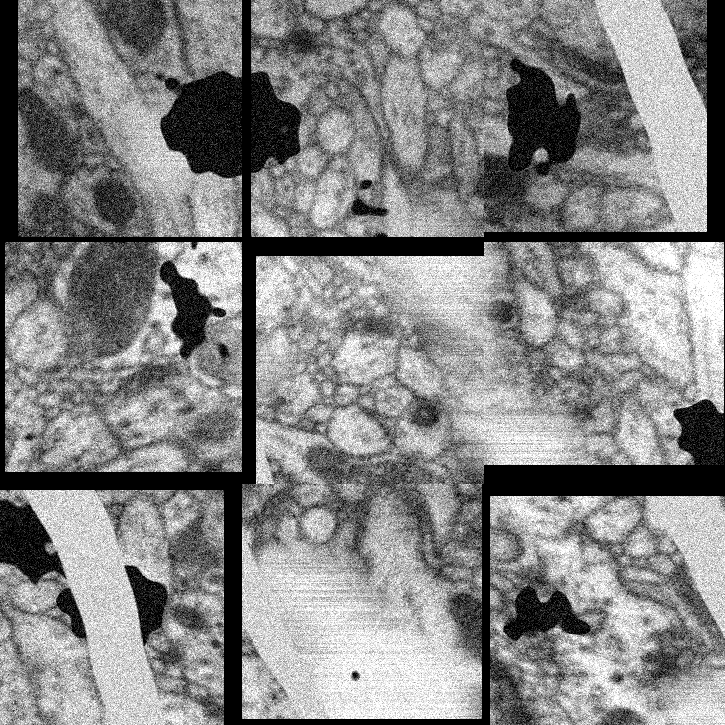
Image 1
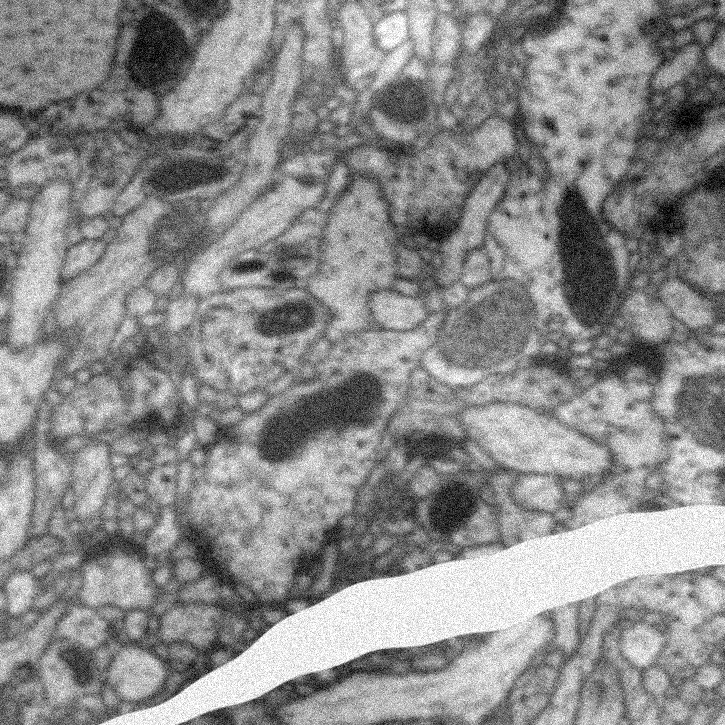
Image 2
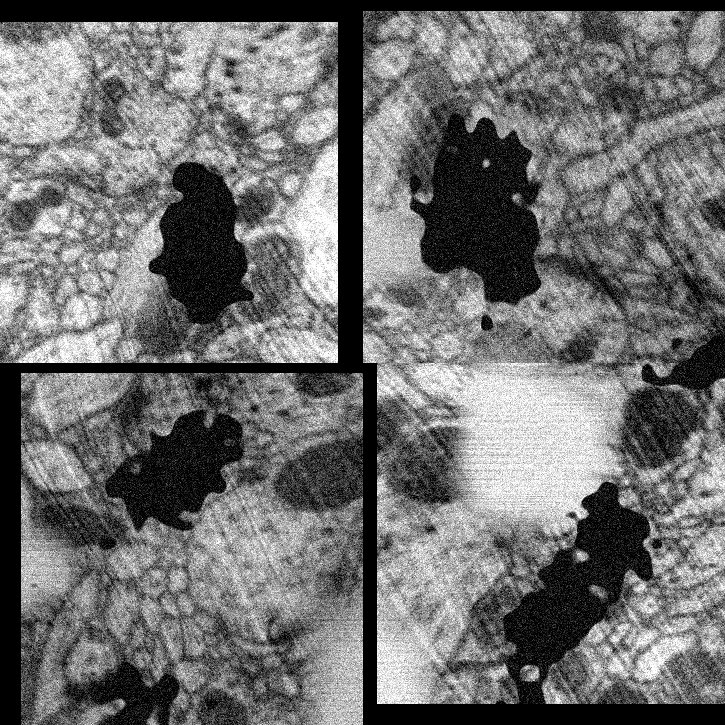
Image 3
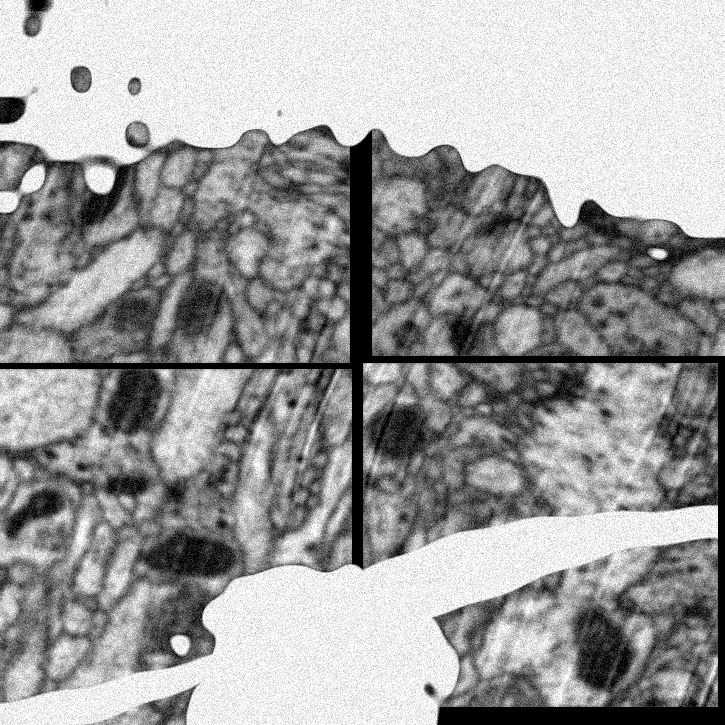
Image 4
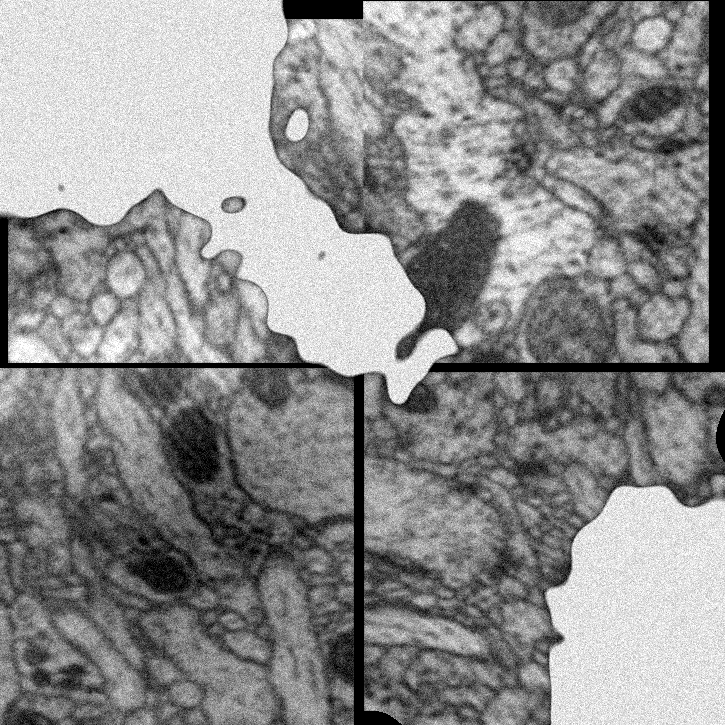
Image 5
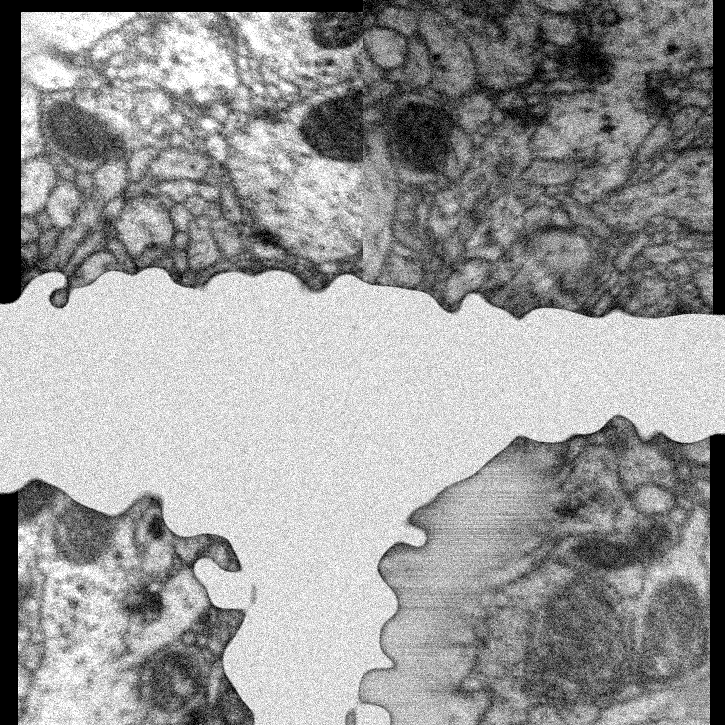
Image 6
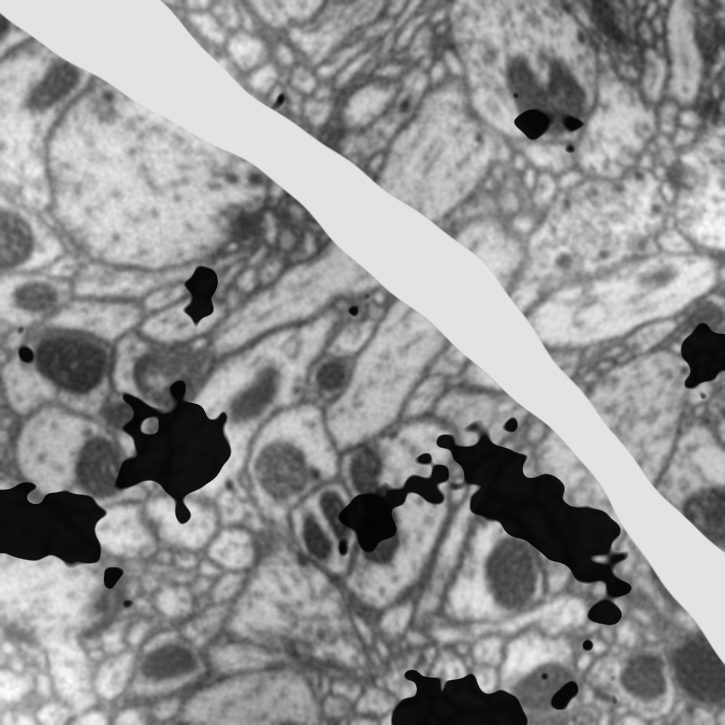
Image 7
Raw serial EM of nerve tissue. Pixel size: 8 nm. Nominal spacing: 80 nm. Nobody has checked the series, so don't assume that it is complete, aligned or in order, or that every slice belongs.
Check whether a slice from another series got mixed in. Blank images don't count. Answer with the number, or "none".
7

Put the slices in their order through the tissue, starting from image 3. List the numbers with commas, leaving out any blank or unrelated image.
3, 6, 4, 2, 5, 1

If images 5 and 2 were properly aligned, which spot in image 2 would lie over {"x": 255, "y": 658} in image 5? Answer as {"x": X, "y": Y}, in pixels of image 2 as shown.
{"x": 76, "y": 271}

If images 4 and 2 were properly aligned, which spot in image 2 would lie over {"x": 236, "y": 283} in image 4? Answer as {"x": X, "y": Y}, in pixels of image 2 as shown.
{"x": 629, "y": 675}

